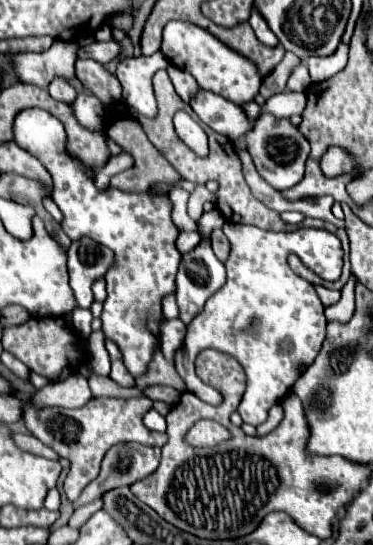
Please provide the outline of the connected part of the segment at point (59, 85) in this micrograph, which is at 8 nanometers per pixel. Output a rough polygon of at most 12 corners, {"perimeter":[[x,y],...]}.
{"perimeter":[[66,79],[48,85],[50,97],[74,103],[76,91]]}

